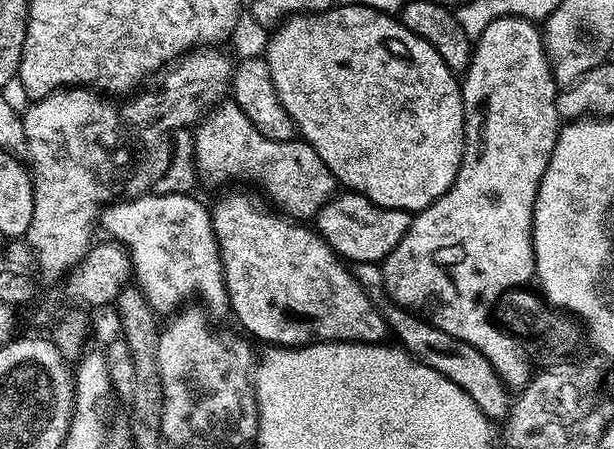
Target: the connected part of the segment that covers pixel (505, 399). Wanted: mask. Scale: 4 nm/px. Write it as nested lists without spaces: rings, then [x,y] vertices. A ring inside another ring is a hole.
[[[355,262],[352,273],[370,303],[381,312],[389,333],[398,337],[396,342],[401,349],[413,356],[417,362],[423,362],[428,368],[440,372],[440,376],[448,376],[452,384],[464,388],[464,392],[468,392],[468,396],[476,400],[476,408],[480,408],[480,412],[484,412],[487,418],[505,419],[512,405],[511,391],[506,389],[496,376],[492,364],[488,364],[488,360],[479,350],[472,348],[472,344],[464,344],[464,340],[456,340],[456,336],[448,336],[448,332],[441,330],[433,321],[425,322],[424,319],[414,315],[413,309],[400,306],[393,301],[386,293],[386,281],[379,263]]]

